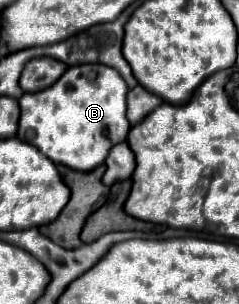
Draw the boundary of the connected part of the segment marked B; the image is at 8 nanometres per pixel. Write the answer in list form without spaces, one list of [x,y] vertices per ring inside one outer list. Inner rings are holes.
[[[75,65],[69,67],[57,83],[37,93],[25,93],[19,99],[21,121],[17,137],[37,147],[53,163],[67,165],[77,171],[91,171],[101,165],[109,149],[129,135],[127,111],[127,83],[107,65]],[[95,71],[97,79],[89,81],[87,75]]]

